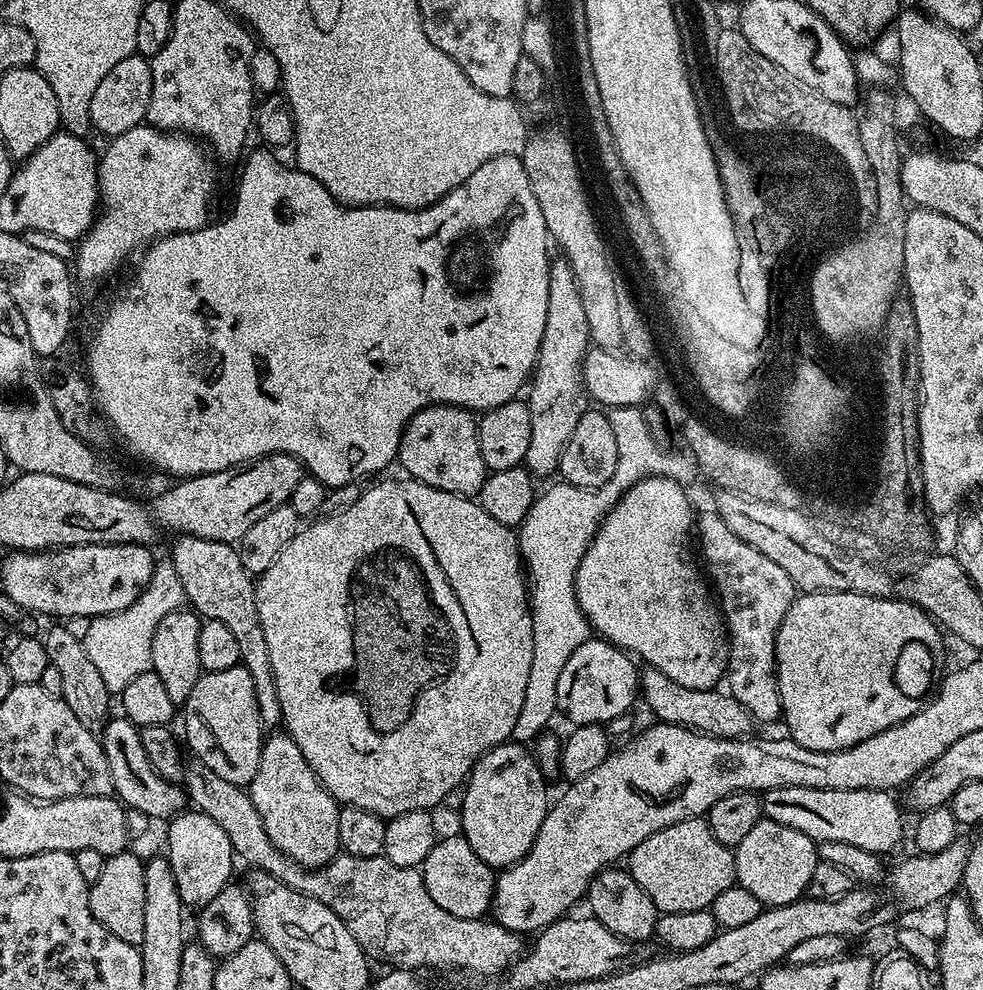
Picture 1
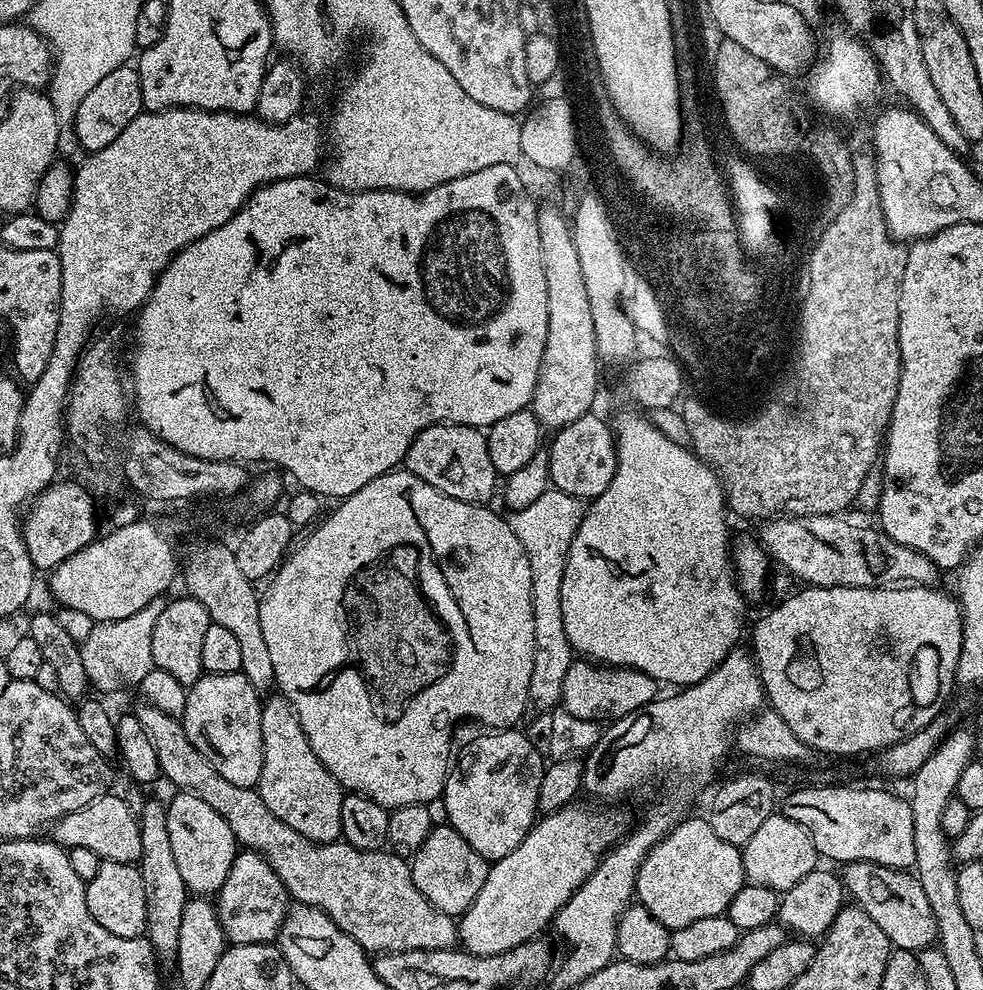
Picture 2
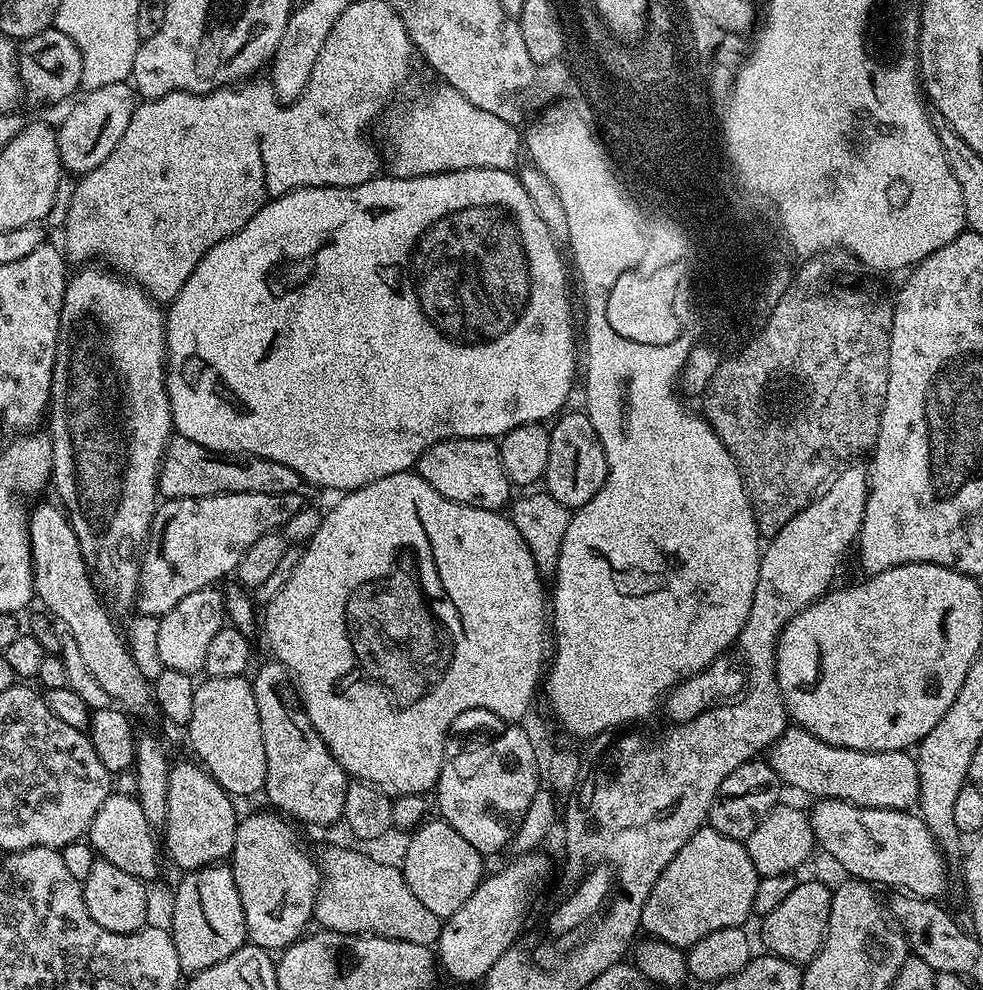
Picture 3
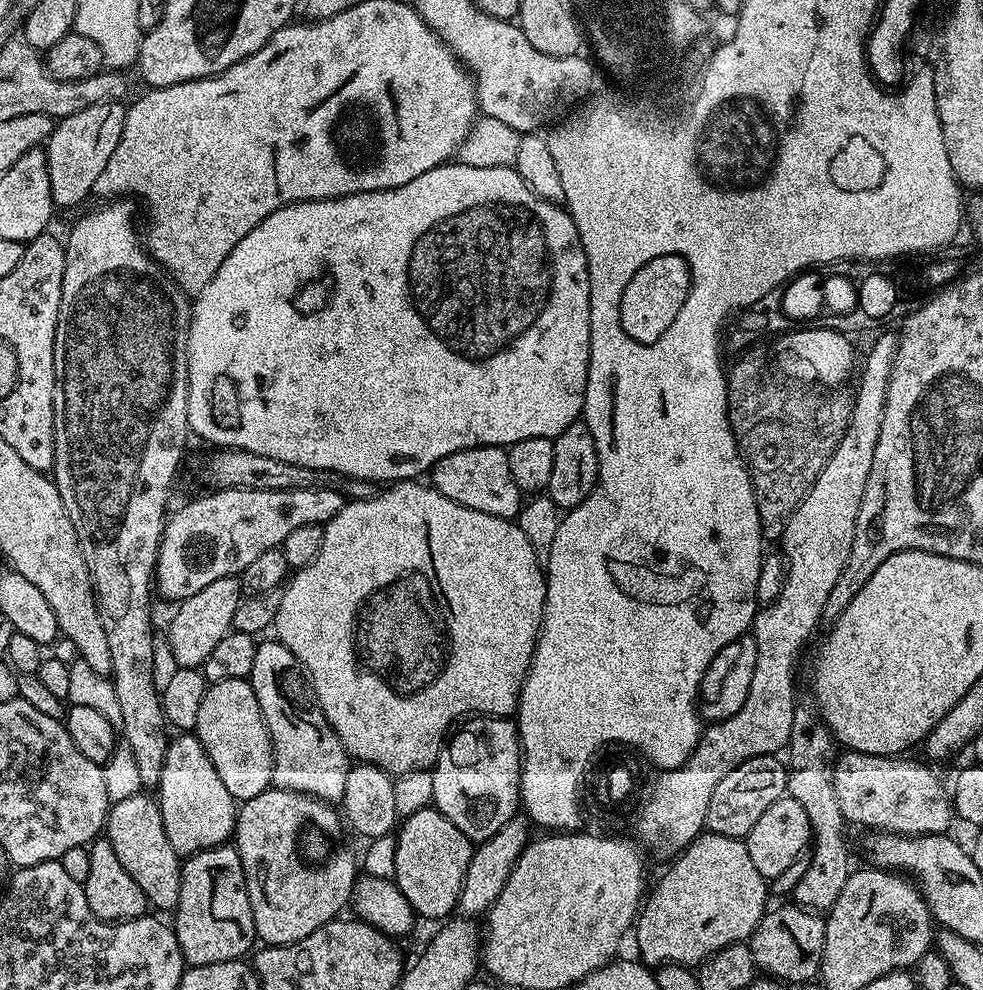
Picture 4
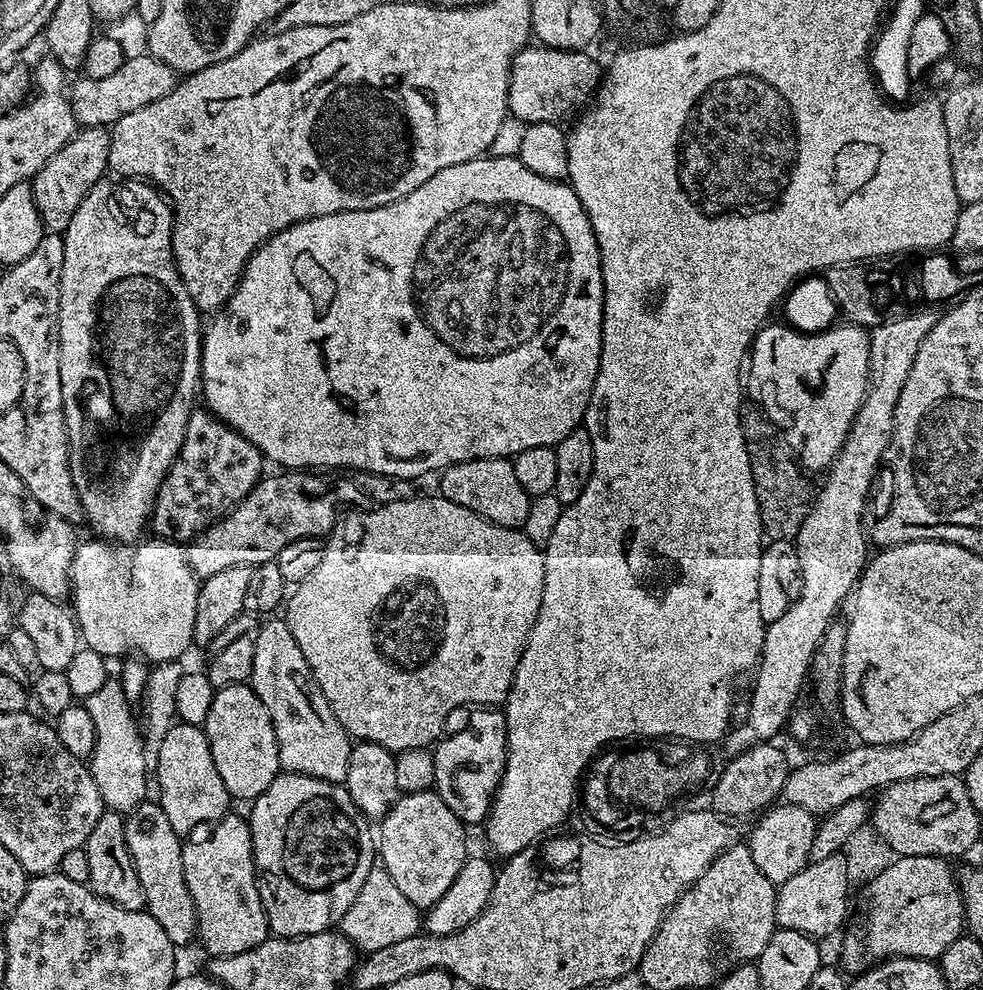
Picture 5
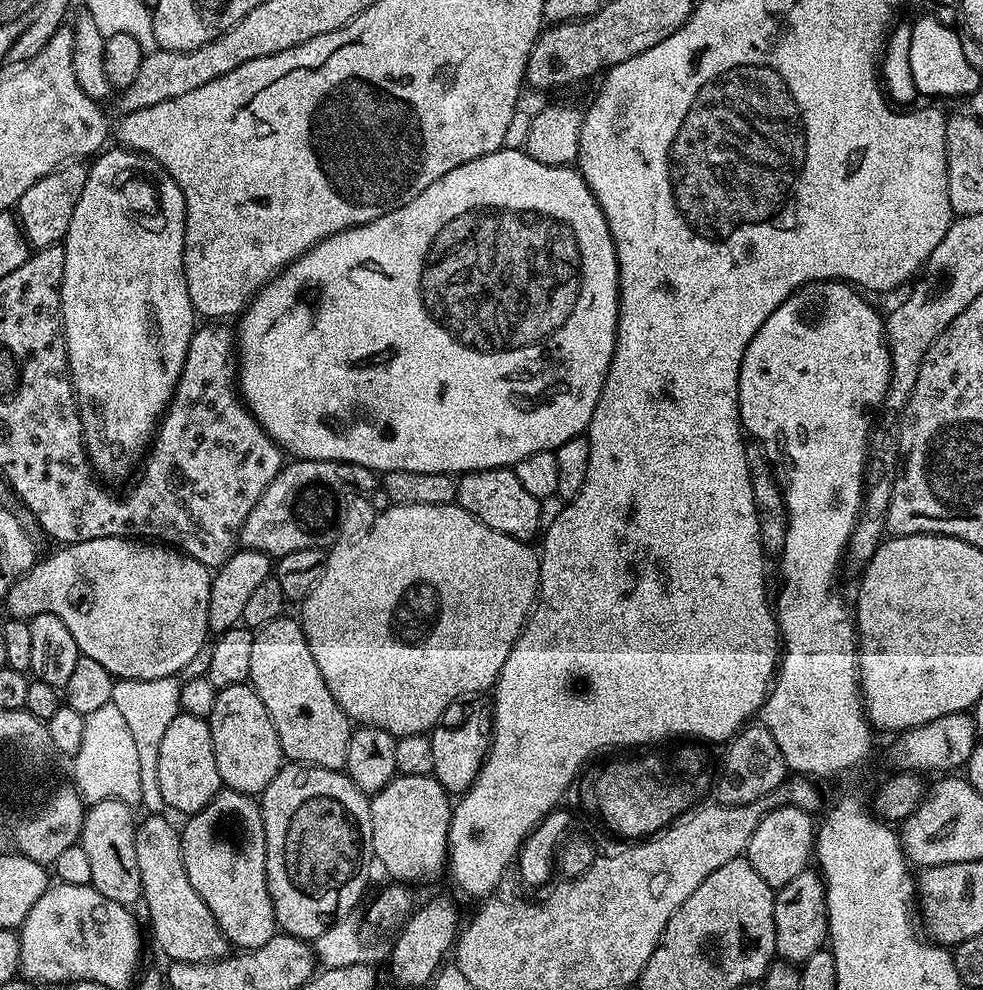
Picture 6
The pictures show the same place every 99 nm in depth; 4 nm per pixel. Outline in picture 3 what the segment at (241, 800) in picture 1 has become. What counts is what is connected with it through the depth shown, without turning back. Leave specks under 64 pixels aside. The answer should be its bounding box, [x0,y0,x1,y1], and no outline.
[28,504,442,945]

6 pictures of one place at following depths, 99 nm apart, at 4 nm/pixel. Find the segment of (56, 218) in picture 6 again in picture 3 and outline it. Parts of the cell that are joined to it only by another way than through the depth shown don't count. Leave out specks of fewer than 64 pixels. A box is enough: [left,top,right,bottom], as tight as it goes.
[56,82,138,174]

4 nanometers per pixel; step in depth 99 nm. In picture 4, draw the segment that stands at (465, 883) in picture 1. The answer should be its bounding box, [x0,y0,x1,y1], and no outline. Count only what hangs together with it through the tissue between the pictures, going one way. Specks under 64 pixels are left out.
[394,806,473,922]

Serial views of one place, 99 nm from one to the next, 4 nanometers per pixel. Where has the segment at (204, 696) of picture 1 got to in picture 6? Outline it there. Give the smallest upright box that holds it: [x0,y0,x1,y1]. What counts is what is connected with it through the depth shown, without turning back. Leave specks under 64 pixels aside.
[207,683,285,797]

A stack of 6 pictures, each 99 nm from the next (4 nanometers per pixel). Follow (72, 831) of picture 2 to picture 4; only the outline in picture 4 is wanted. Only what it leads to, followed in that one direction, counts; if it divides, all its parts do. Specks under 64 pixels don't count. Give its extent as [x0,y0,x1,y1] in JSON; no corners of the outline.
[106,794,182,913]

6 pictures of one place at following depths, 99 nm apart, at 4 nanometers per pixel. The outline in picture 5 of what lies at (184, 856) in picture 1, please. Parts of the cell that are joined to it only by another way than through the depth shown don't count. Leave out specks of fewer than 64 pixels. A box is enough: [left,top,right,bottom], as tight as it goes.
[154,722,230,838]

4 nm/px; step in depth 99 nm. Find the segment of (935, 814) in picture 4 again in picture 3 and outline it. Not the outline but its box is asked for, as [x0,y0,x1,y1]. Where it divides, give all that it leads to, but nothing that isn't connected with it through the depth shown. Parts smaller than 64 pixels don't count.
[766,726,920,810]

